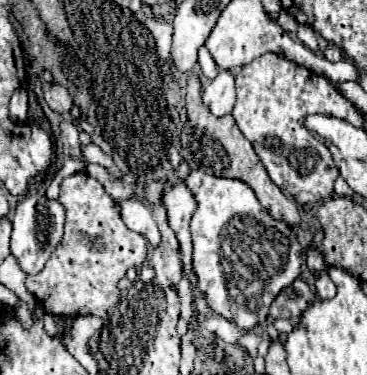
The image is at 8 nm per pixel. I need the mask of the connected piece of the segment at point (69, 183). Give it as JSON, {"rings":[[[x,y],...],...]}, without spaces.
{"rings":[[[73,174],[61,182],[61,192],[59,192],[59,202],[65,208],[65,234],[59,246],[55,248],[53,256],[45,264],[45,268],[35,274],[27,276],[27,290],[43,304],[47,314],[57,314],[57,316],[83,316],[83,314],[93,314],[107,318],[115,304],[119,304],[121,290],[117,288],[117,282],[127,274],[129,268],[137,268],[145,262],[147,258],[147,240],[131,232],[121,216],[119,216],[119,204],[103,190],[103,186],[87,176],[87,174]]]}

